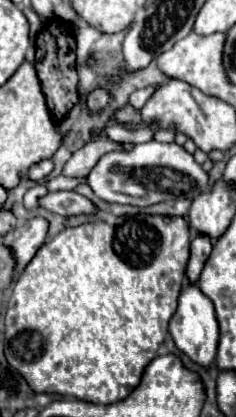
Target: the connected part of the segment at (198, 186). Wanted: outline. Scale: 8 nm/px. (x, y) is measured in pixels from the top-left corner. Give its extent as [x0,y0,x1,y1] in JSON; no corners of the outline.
[86,141,208,207]

